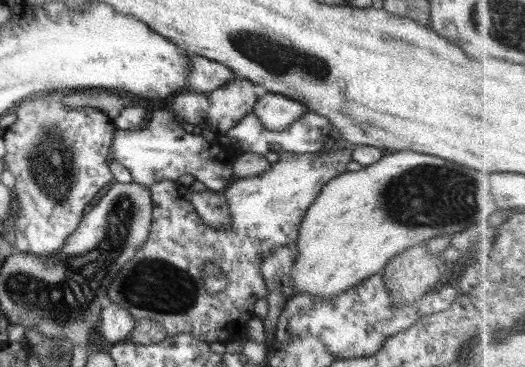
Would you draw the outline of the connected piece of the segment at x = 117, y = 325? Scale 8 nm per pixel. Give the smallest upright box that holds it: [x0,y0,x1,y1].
[100,302,136,344]

